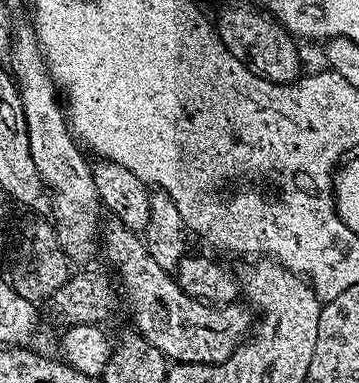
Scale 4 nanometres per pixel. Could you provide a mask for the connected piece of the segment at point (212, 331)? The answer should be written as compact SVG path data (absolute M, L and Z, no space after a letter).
M122 225L108 236L106 260L116 269L120 292L132 312L133 329L177 363L222 364L245 341L254 326L247 306L211 304L185 293L177 279L148 254L143 237Z

